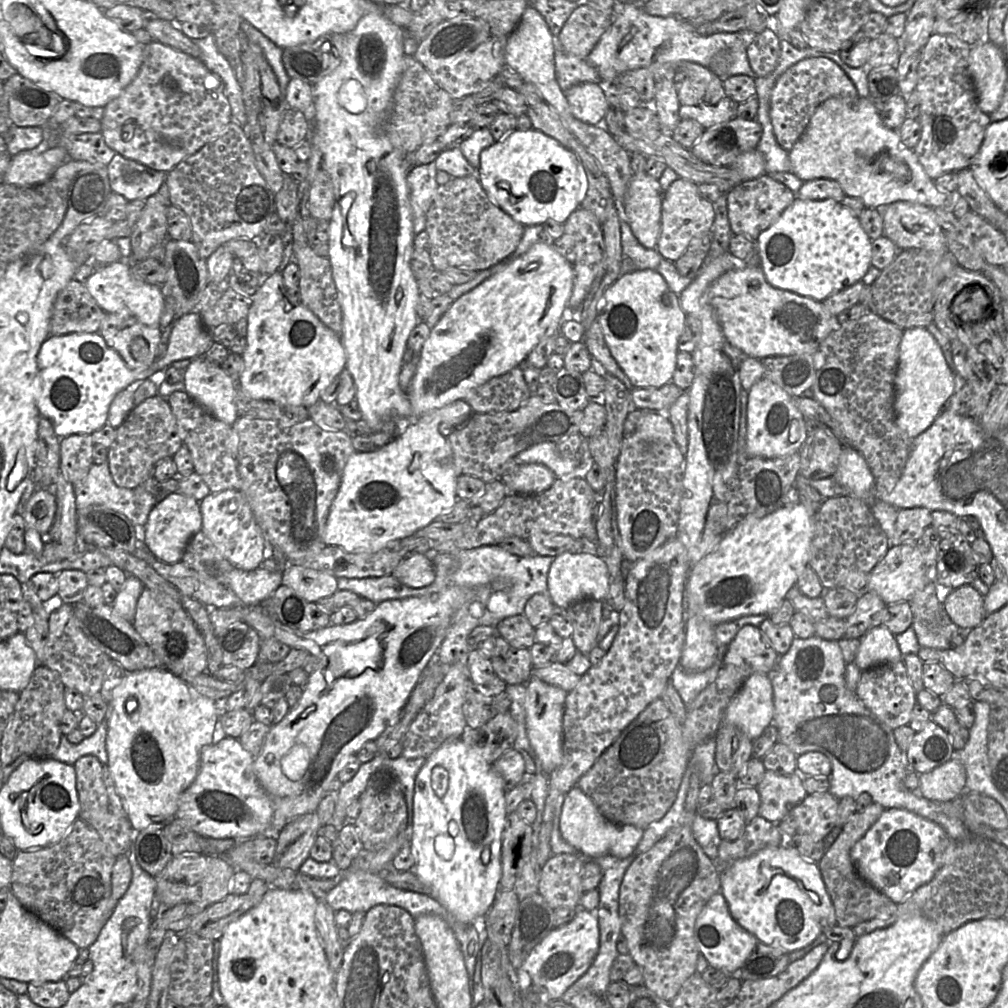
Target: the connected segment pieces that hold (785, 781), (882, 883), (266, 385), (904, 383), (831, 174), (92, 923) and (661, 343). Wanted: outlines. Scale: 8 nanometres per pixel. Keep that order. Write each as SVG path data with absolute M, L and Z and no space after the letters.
M765 770L756 787L760 796L759 815L773 823L781 821L807 795L803 778L798 772L780 775Z
M901 808L885 809L879 819L851 849L851 858L860 877L892 901L903 902L917 888L928 883L950 861L956 842L937 823Z
M278 271L276 275L261 276L261 281L261 286L252 297L247 316L246 348L242 355L243 369L238 383L254 399L308 408L320 400L322 391L346 367L344 346L340 336L324 325L311 310L302 304L293 306L289 303L283 277Z
M926 328L903 331L894 379L895 422L911 439L927 430L954 393L954 378L941 349Z
M831 97L822 102L788 157L790 171L803 182L817 178L835 180L845 195L859 198L865 207L909 201L930 208L948 208L951 212L954 209L954 193L938 191L913 149L902 143L897 130L883 124L870 98Z
M77 818L58 843L41 849L17 851L12 865L10 889L23 907L53 927L79 949L88 949L112 915L117 902L112 897L111 874L116 861L97 831Z
M635 270L621 275L605 291L598 305L598 321L610 353L635 388L660 388L671 382L679 352L678 340L684 329L686 315L678 296L655 270Z

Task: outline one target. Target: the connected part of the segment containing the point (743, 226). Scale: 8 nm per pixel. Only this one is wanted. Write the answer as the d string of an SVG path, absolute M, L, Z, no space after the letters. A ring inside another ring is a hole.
M768 174L739 183L727 192L728 219L732 233L742 234L756 241L760 233L769 228L795 200L796 195Z

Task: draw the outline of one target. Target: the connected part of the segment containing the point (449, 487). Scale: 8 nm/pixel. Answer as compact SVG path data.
M456 400L410 421L396 421L399 427L396 437L376 451L352 453L327 517L323 534L325 545L339 546L347 552L375 552L386 548L391 541L412 535L450 510L458 500L456 481L459 475L454 468L449 440L439 433L438 427L440 423L459 427L472 414L472 408L465 400Z

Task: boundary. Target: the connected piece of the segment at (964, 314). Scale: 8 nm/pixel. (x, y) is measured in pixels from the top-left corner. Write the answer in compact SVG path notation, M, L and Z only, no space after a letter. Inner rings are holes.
M978 284L962 289L951 304L952 314L960 321L973 323L983 320L989 310L990 300Z

